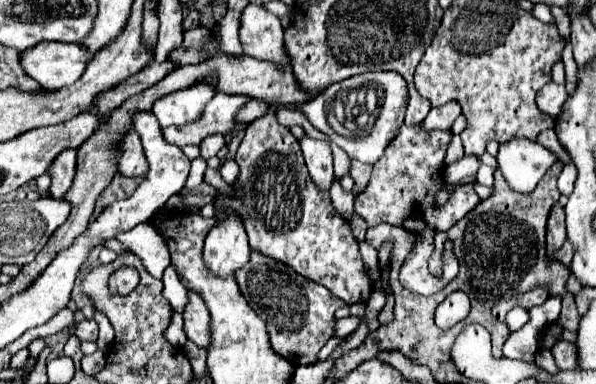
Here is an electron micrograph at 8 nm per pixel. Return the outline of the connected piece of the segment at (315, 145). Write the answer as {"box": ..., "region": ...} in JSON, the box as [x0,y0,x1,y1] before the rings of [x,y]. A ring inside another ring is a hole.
{"box":[300,136,336,192],"region":[[[304,136],[300,140],[300,146],[302,146],[304,160],[306,160],[308,172],[314,180],[316,188],[322,192],[330,192],[336,176],[332,172],[332,152],[330,152],[328,144],[322,140],[314,140],[314,138]]]}

